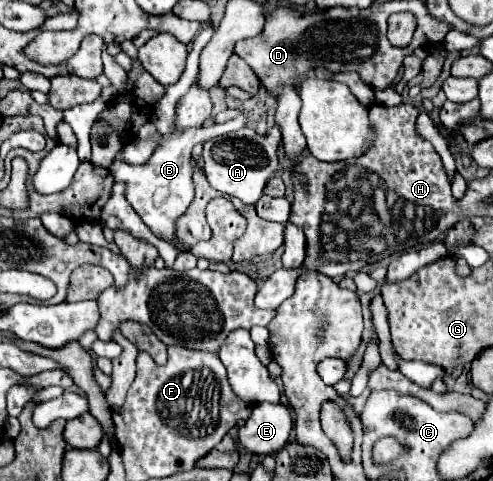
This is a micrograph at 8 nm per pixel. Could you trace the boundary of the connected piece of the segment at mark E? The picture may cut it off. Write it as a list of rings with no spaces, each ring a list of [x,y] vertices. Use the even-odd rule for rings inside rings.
[[[284,404],[254,406],[246,424],[238,430],[238,444],[258,456],[276,454],[288,444],[292,430],[290,410]]]

